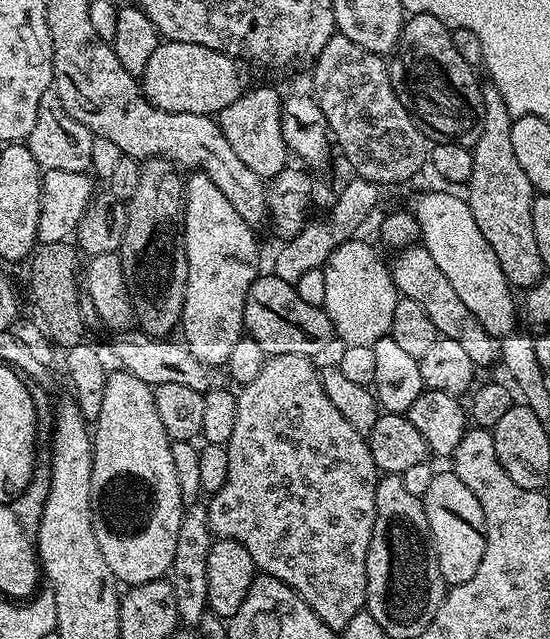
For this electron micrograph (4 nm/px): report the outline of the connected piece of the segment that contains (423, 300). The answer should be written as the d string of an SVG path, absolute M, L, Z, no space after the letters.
M421 243L407 245L404 249L396 250L394 257L397 258L391 261L391 272L398 294L415 299L415 303L419 303L423 311L427 311L427 319L435 323L438 334L447 339L455 339L455 343L461 344L473 366L481 367L488 361L496 362L499 357L498 342L480 326L478 319L475 319L466 304L459 299L425 246Z

